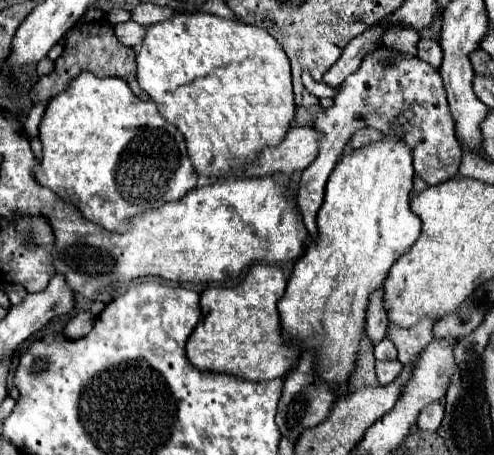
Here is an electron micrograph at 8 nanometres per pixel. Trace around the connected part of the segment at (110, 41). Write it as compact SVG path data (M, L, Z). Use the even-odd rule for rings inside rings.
M79 21L77 27L71 27L65 35L65 51L63 55L55 61L55 69L41 77L35 87L31 89L29 97L33 103L41 103L41 101L47 101L55 95L59 95L63 91L63 87L69 85L71 79L77 77L77 73L81 71L91 71L95 77L121 77L123 81L129 83L129 87L133 89L133 93L141 99L149 99L137 85L137 77L135 77L135 51L131 47L125 47L117 37L115 37L115 31L113 31L113 25L111 23L105 23L105 21L93 21L93 23L85 23L85 21Z

